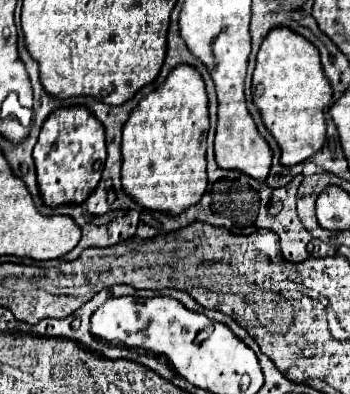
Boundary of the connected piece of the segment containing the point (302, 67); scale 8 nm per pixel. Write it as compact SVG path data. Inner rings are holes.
M286 27L272 29L266 41L262 41L258 51L252 95L266 129L280 145L282 165L286 167L298 165L324 147L326 143L324 111L328 109L332 93L334 89L330 79L324 75L318 49L302 35Z

